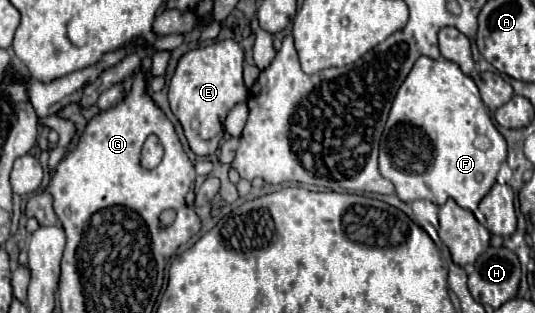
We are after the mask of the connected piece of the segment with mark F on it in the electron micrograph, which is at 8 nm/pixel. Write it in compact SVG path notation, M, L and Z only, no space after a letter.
M419 57L395 95L379 143L379 171L385 179L389 179L395 185L397 197L405 203L427 199L435 205L443 205L451 197L457 201L459 207L475 211L479 201L493 187L499 165L505 161L505 157L505 139L493 125L489 109L483 105L475 81L467 77L461 71L461 67L449 59Z

